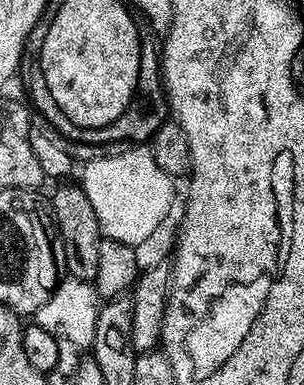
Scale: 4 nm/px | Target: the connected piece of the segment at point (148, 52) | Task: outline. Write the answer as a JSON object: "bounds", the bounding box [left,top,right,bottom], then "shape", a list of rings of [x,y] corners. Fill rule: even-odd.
{"bounds":[29,26,170,144],"shape":[[[148,26],[138,27],[139,34],[139,78],[137,79],[137,91],[133,94],[133,101],[111,122],[102,128],[84,128],[75,126],[71,118],[59,110],[55,103],[55,98],[51,98],[51,90],[47,90],[47,82],[39,70],[33,70],[29,76],[29,96],[33,99],[32,107],[36,115],[45,120],[50,129],[54,128],[58,137],[66,136],[69,140],[74,140],[77,144],[117,144],[120,140],[129,142],[149,142],[152,141],[153,135],[170,119],[169,99],[165,97],[165,82],[161,78],[161,50],[159,47],[158,33],[154,32]],[[37,107],[37,111],[36,108]]]}

